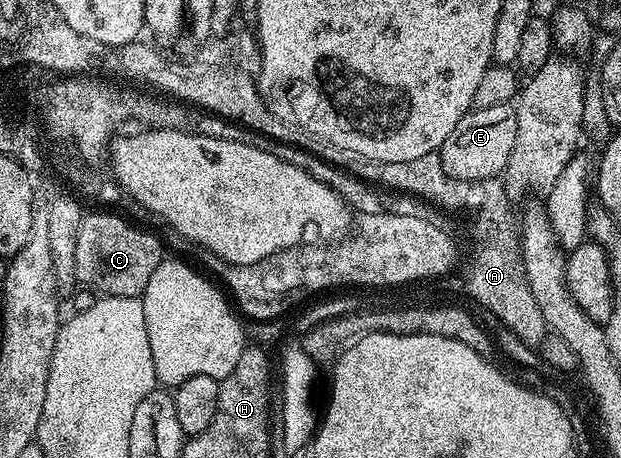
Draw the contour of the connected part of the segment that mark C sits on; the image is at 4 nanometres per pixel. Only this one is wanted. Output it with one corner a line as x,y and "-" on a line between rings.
86,214
79,225
79,237
75,237
75,273
78,284
105,295
123,297
141,297
144,287
151,280
156,267
162,263
161,243
149,231
141,227
132,227
125,219
117,215

